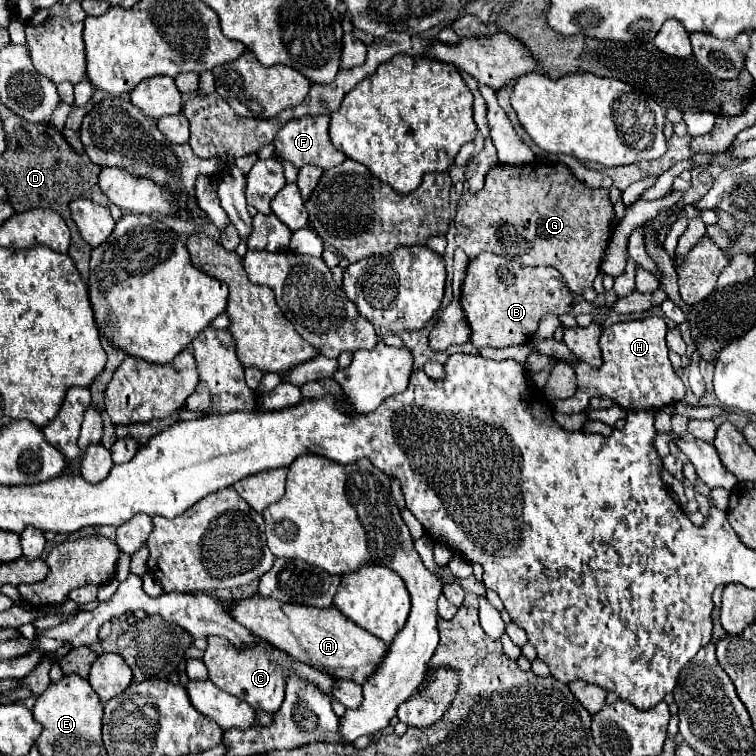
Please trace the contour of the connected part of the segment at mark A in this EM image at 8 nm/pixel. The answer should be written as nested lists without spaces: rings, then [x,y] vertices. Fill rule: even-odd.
[[[256,594],[242,600],[226,600],[226,608],[230,608],[230,614],[234,616],[234,620],[238,620],[238,624],[242,624],[254,636],[266,640],[268,644],[282,648],[294,660],[322,670],[332,678],[346,678],[356,684],[364,684],[364,680],[378,666],[388,648],[382,640],[342,616],[342,612],[338,612],[338,608],[334,606],[310,608],[278,602],[274,598],[264,598]]]

